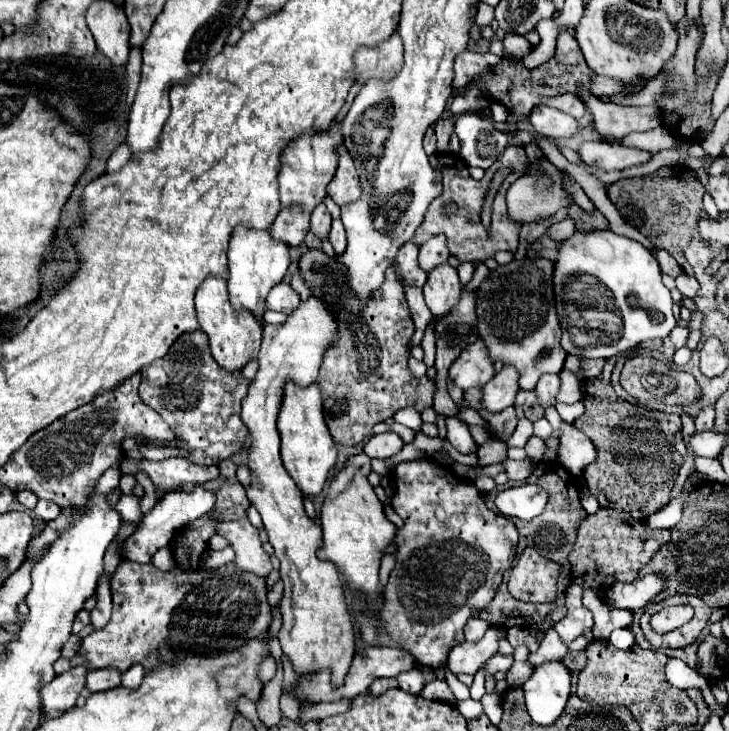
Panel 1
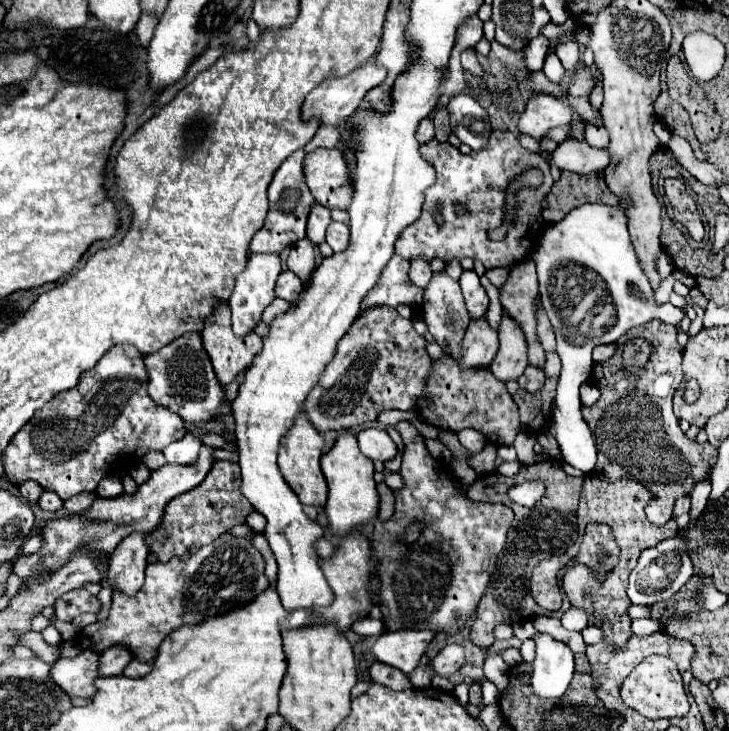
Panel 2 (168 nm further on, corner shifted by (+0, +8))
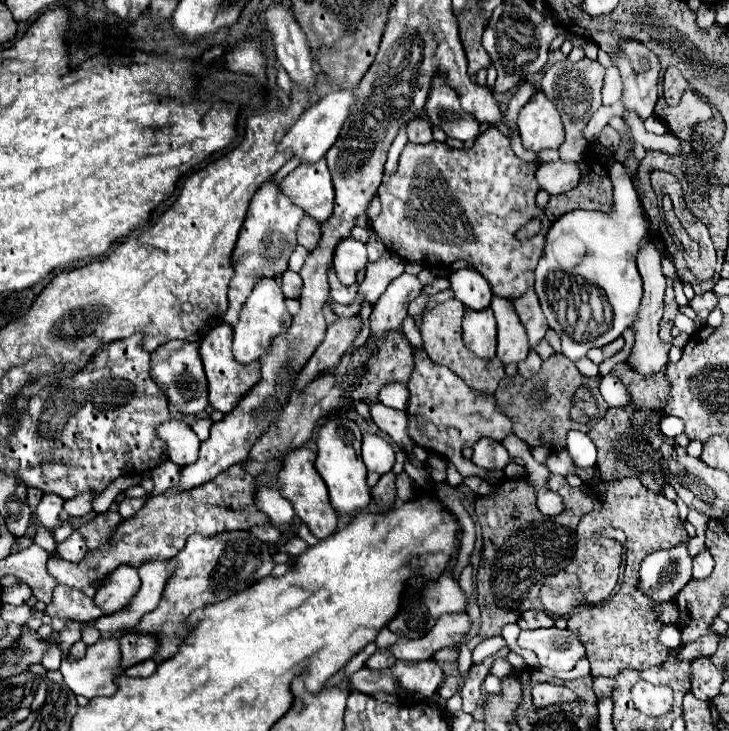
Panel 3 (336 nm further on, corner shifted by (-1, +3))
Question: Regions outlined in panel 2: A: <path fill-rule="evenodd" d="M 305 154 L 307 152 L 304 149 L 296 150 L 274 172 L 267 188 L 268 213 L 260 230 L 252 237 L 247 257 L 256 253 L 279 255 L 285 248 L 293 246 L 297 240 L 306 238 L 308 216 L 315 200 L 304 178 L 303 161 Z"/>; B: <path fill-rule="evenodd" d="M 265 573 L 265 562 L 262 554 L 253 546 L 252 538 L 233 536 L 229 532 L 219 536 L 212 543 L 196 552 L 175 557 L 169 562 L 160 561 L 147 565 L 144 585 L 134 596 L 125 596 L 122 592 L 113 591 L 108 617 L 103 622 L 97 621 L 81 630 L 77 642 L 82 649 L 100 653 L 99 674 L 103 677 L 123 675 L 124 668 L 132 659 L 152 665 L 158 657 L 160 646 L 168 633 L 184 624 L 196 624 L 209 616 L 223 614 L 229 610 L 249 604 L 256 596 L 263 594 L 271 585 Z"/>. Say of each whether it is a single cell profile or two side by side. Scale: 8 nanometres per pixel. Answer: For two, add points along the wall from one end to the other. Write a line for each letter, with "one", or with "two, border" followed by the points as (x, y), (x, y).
A: one
B: two, border (100, 653), (110, 645), (122, 643), (134, 658)

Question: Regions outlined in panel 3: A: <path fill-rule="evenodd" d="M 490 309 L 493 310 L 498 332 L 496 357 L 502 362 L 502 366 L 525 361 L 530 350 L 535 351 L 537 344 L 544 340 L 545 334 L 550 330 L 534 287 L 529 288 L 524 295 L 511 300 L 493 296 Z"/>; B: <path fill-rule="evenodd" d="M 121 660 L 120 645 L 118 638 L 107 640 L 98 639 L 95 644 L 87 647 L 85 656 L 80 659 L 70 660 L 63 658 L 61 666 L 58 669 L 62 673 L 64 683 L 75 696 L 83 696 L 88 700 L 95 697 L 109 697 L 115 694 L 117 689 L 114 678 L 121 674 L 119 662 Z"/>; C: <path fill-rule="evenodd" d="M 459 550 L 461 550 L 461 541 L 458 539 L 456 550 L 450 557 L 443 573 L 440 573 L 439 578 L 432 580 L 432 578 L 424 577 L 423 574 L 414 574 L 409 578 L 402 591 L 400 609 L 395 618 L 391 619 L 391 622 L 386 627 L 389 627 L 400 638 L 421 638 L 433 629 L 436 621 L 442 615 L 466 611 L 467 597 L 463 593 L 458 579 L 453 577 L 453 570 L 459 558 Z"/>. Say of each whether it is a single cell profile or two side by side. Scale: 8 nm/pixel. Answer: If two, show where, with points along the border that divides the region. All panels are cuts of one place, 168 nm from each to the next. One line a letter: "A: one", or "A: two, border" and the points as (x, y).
A: two, border (510, 300), (516, 316), (524, 327), (530, 349)
B: one
C: one

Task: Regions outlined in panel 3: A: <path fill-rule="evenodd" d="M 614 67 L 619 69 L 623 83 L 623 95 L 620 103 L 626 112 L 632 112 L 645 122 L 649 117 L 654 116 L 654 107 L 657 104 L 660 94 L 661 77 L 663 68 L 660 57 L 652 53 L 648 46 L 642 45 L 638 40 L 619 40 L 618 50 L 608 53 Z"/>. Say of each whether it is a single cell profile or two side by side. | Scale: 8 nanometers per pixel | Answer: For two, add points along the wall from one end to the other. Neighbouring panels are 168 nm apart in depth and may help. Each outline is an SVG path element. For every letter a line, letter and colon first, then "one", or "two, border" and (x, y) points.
A: one

